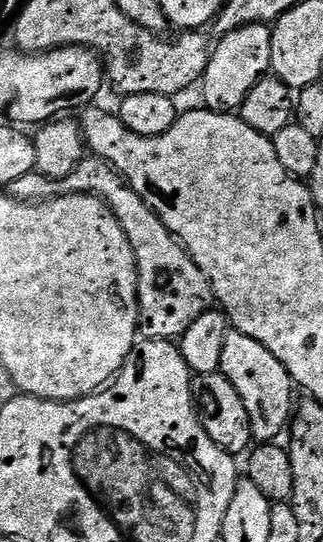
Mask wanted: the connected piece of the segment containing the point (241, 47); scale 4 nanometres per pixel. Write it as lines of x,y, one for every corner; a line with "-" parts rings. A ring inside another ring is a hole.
257,22
236,28
221,35
211,49
206,71
202,73
200,87
205,109
234,112
242,107
248,92
261,78
267,77
272,56
272,36
269,25

